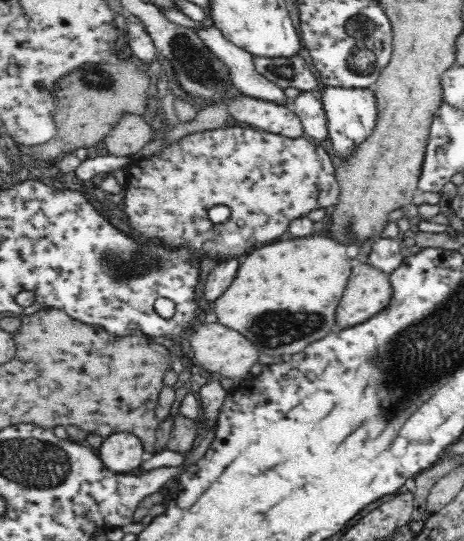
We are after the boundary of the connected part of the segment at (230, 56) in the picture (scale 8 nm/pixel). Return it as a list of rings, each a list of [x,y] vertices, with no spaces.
[[[209,24],[203,28],[194,28],[204,43],[220,61],[224,61],[232,79],[232,85],[241,93],[254,99],[261,99],[275,104],[285,105],[291,101],[274,82],[264,78],[254,66],[247,50],[232,44],[216,26]]]

